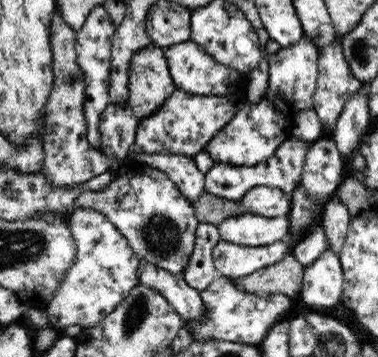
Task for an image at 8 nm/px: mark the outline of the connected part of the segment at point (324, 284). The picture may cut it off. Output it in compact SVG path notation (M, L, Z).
M326 250L304 270L295 301L302 302L308 311L327 312L340 303L342 293L340 258L332 250Z

